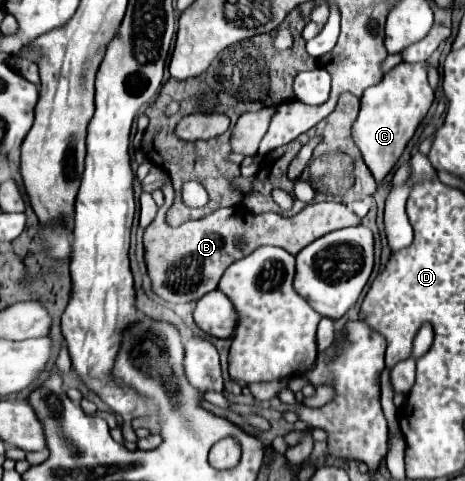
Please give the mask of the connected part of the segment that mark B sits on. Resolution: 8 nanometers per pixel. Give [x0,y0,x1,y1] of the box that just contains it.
[144,186,360,304]

